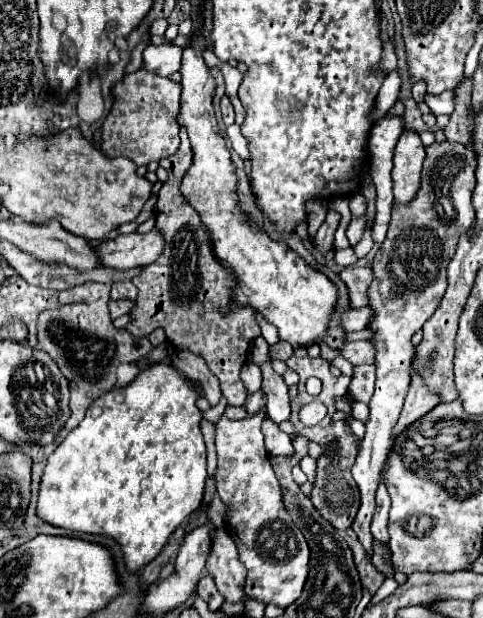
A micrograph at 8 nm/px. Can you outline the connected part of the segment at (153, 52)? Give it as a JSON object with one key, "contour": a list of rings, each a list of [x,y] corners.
{"contour":[[[149,44],[143,52],[143,66],[159,76],[171,76],[175,72],[179,72],[181,68],[181,56],[183,56],[183,48],[181,46],[155,46]]]}

